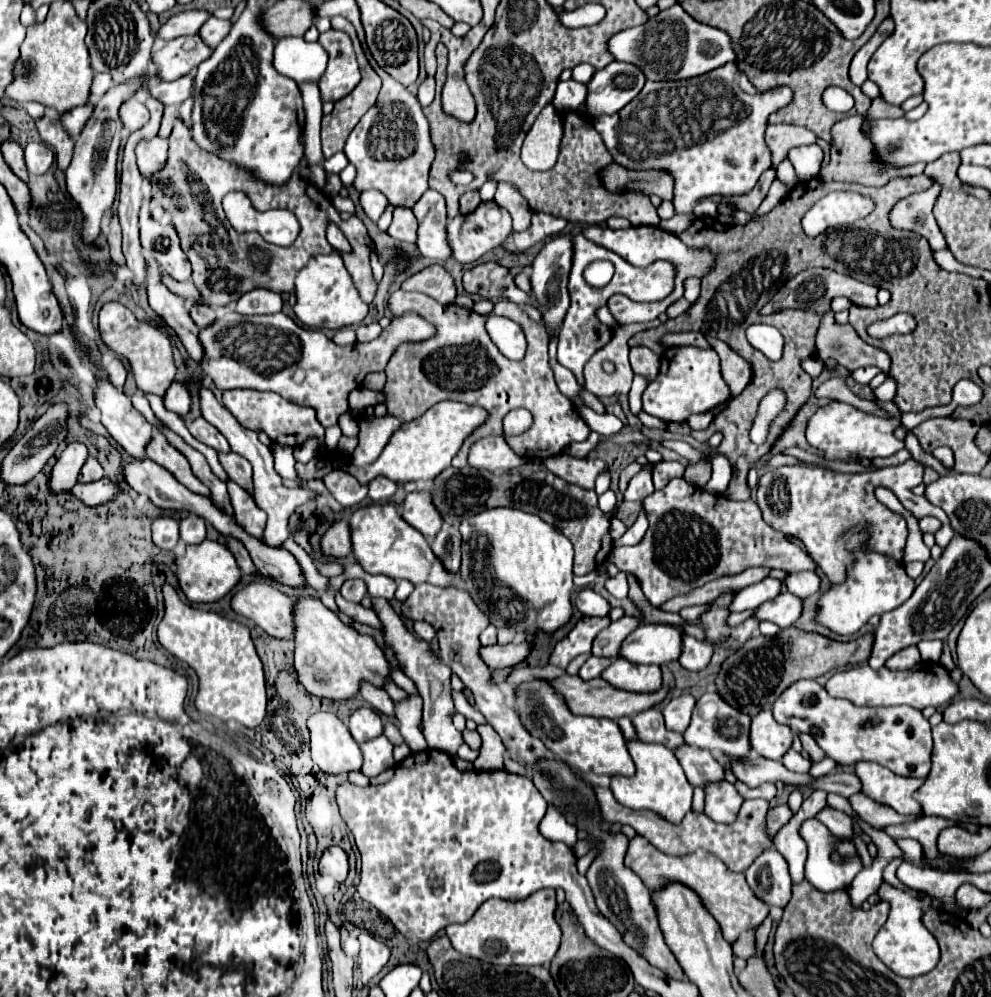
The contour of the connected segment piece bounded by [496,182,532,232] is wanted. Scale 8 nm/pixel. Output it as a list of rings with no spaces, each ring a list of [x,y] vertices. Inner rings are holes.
[[[500,182],[498,190],[496,190],[496,202],[510,212],[512,222],[514,222],[512,226],[516,232],[522,232],[530,226],[532,210],[530,210],[528,202],[524,200],[524,196],[518,192],[518,188],[514,188],[512,184]]]

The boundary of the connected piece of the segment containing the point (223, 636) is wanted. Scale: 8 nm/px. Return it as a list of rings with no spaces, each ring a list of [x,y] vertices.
[[[162,584],[162,596],[166,614],[158,626],[158,640],[170,654],[196,670],[200,678],[196,708],[224,722],[236,720],[246,728],[256,728],[266,714],[266,688],[262,662],[256,654],[250,630],[216,612],[188,606],[170,584]]]

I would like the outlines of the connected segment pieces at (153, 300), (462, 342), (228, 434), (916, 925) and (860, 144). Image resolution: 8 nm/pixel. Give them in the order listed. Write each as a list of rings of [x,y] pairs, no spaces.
[[[148,258],[146,264],[150,270],[150,276],[148,276],[150,308],[178,334],[178,338],[182,340],[182,344],[188,350],[188,354],[192,356],[192,360],[196,360],[196,362],[204,360],[204,348],[198,338],[200,328],[190,318],[184,304],[180,304],[180,300],[176,300],[176,296],[172,296],[172,292],[168,292],[168,288],[164,288],[164,284],[160,284],[160,272],[156,272],[158,264],[152,258]]]
[[[396,290],[390,296],[388,306],[394,316],[404,314],[408,310],[420,312],[426,320],[432,320],[438,330],[436,336],[432,340],[426,340],[424,344],[404,344],[404,348],[400,348],[400,352],[396,352],[396,356],[392,356],[392,360],[388,362],[386,368],[388,380],[384,388],[384,394],[388,396],[388,412],[400,418],[402,422],[408,422],[412,418],[422,416],[430,406],[442,400],[474,404],[490,412],[488,420],[464,442],[464,448],[454,456],[452,460],[454,468],[466,466],[466,452],[476,440],[484,436],[500,436],[504,416],[514,408],[526,408],[534,416],[534,424],[526,434],[506,438],[510,448],[524,458],[546,460],[548,456],[560,454],[568,444],[582,442],[588,438],[590,428],[580,418],[576,406],[556,386],[554,372],[548,362],[546,328],[530,320],[530,316],[518,304],[510,300],[502,300],[494,306],[494,312],[516,320],[524,328],[528,350],[526,350],[526,358],[520,362],[512,362],[504,358],[498,352],[498,348],[490,344],[490,338],[484,332],[484,316],[472,310],[454,304],[442,306],[436,304],[436,300],[432,300],[430,296],[424,296],[420,292],[404,292],[404,290]]]
[[[202,388],[200,390],[200,406],[202,406],[202,412],[206,412],[206,420],[216,426],[224,438],[230,442],[232,450],[244,458],[248,458],[254,466],[254,496],[258,496],[258,506],[268,514],[268,524],[266,524],[266,530],[264,530],[264,542],[268,546],[274,546],[278,548],[288,536],[290,536],[290,530],[288,530],[288,516],[304,502],[312,500],[312,498],[318,498],[316,492],[312,492],[310,488],[298,488],[298,490],[290,490],[282,484],[282,478],[278,476],[278,472],[274,470],[274,456],[270,452],[268,446],[264,446],[260,440],[258,440],[258,434],[254,430],[248,430],[244,428],[222,404],[218,404],[218,400],[214,398],[214,394],[208,390],[208,388]]]
[[[882,884],[878,890],[878,896],[882,900],[890,902],[890,916],[888,922],[882,926],[882,930],[876,934],[872,948],[874,954],[898,976],[920,976],[930,972],[938,964],[938,944],[932,938],[932,934],[922,924],[922,916],[926,908],[940,908],[940,900],[930,894],[910,894],[900,888],[894,888],[890,884]]]
[[[854,115],[840,122],[834,124],[832,128],[832,134],[834,134],[834,142],[832,142],[832,160],[828,166],[822,168],[820,172],[820,178],[830,182],[830,180],[838,180],[838,182],[860,182],[860,184],[866,184],[866,186],[884,186],[888,180],[896,178],[896,176],[916,176],[916,174],[922,174],[924,172],[924,166],[904,166],[904,168],[884,168],[876,154],[874,154],[874,146],[872,142],[868,142],[864,136],[862,136],[861,125],[864,121],[864,117],[860,115]]]

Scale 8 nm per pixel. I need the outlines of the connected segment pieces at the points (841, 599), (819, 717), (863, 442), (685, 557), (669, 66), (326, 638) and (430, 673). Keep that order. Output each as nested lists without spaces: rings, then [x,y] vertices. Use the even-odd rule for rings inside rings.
[[[856,528],[852,534],[844,536],[844,546],[842,550],[838,550],[838,558],[846,558],[846,552],[852,552],[854,560],[848,566],[848,580],[842,586],[832,584],[832,588],[818,602],[820,610],[816,620],[838,634],[856,634],[874,614],[882,616],[906,602],[916,588],[916,582],[906,576],[902,562],[896,562],[888,556],[864,552],[862,544],[866,542],[866,538],[868,534],[864,532],[864,528]]]
[[[798,680],[780,694],[774,702],[774,710],[780,724],[810,734],[826,758],[832,758],[838,766],[854,766],[860,760],[870,760],[900,776],[924,778],[930,772],[930,722],[916,708],[860,708],[850,700],[832,698],[816,680]]]
[[[874,398],[874,402],[888,412],[886,418],[862,412],[862,410],[850,406],[850,404],[836,402],[836,400],[822,406],[808,422],[808,430],[806,430],[808,444],[822,450],[826,460],[840,460],[840,462],[848,462],[848,464],[860,462],[862,458],[874,460],[878,456],[896,454],[900,448],[904,448],[904,442],[898,440],[894,435],[894,431],[901,424],[901,411],[894,403],[894,400],[880,402],[880,400]]]
[[[675,477],[662,490],[646,496],[642,508],[650,524],[646,536],[636,546],[614,548],[608,560],[616,568],[632,572],[654,606],[710,580],[732,576],[752,566],[782,568],[790,574],[818,568],[800,546],[762,520],[762,512],[754,500],[734,502],[722,494],[710,494],[692,486],[683,477]],[[772,558],[780,558],[782,562],[770,562]]]
[[[680,4],[662,10],[658,16],[642,24],[642,34],[640,26],[634,26],[612,36],[610,52],[616,60],[636,64],[648,80],[684,80],[700,76],[712,68],[718,68],[720,64],[726,64],[728,60],[734,60],[730,36],[724,30],[696,22],[682,10]]]
[[[314,596],[296,598],[292,610],[292,622],[296,644],[294,666],[300,682],[310,694],[332,700],[348,700],[356,694],[360,680],[368,680],[378,688],[382,688],[384,676],[390,674],[390,668],[384,658],[384,652],[376,646],[376,642],[370,636],[362,636],[356,630],[344,626],[338,620],[338,616]]]
[[[372,598],[372,610],[376,612],[376,616],[382,622],[382,632],[384,632],[384,640],[386,644],[394,650],[396,660],[400,664],[400,670],[416,684],[418,694],[424,700],[424,736],[428,742],[428,748],[434,750],[442,750],[448,752],[450,756],[456,754],[458,746],[462,744],[462,734],[454,728],[452,724],[452,716],[454,716],[454,702],[452,702],[452,686],[450,686],[450,676],[452,670],[440,662],[438,654],[430,648],[428,642],[418,640],[406,626],[400,614],[394,612],[392,604],[386,598]]]

